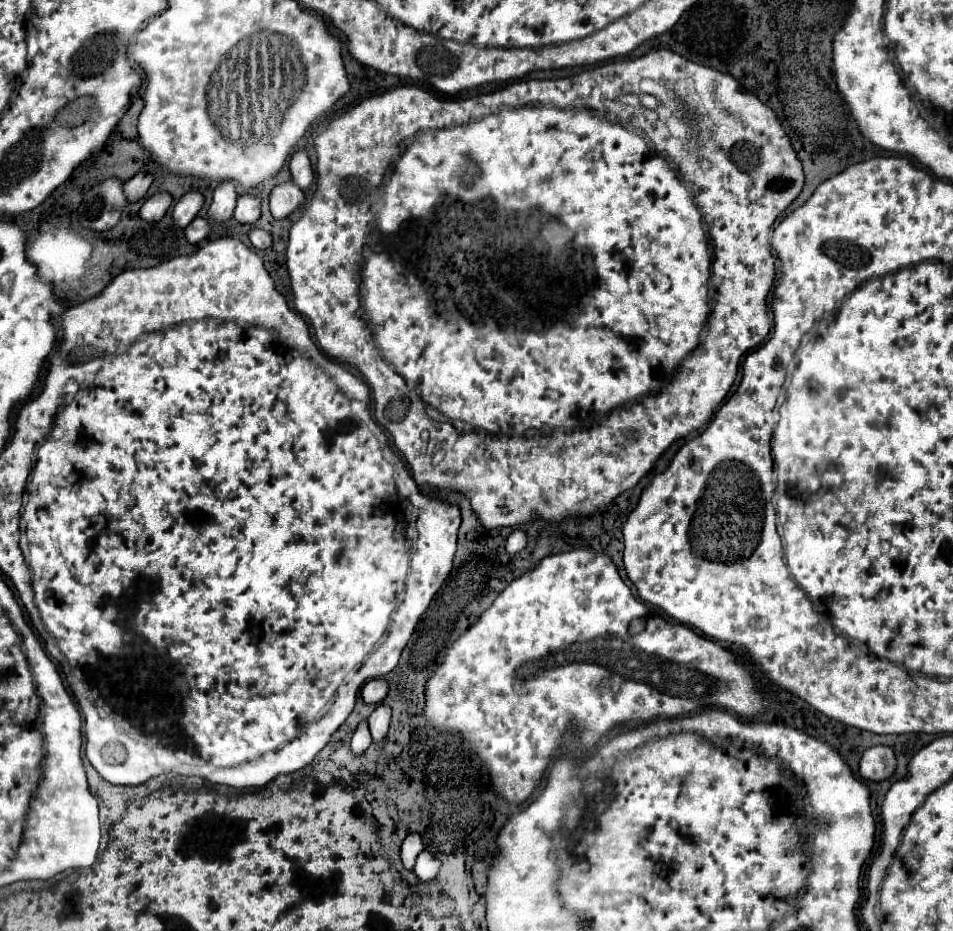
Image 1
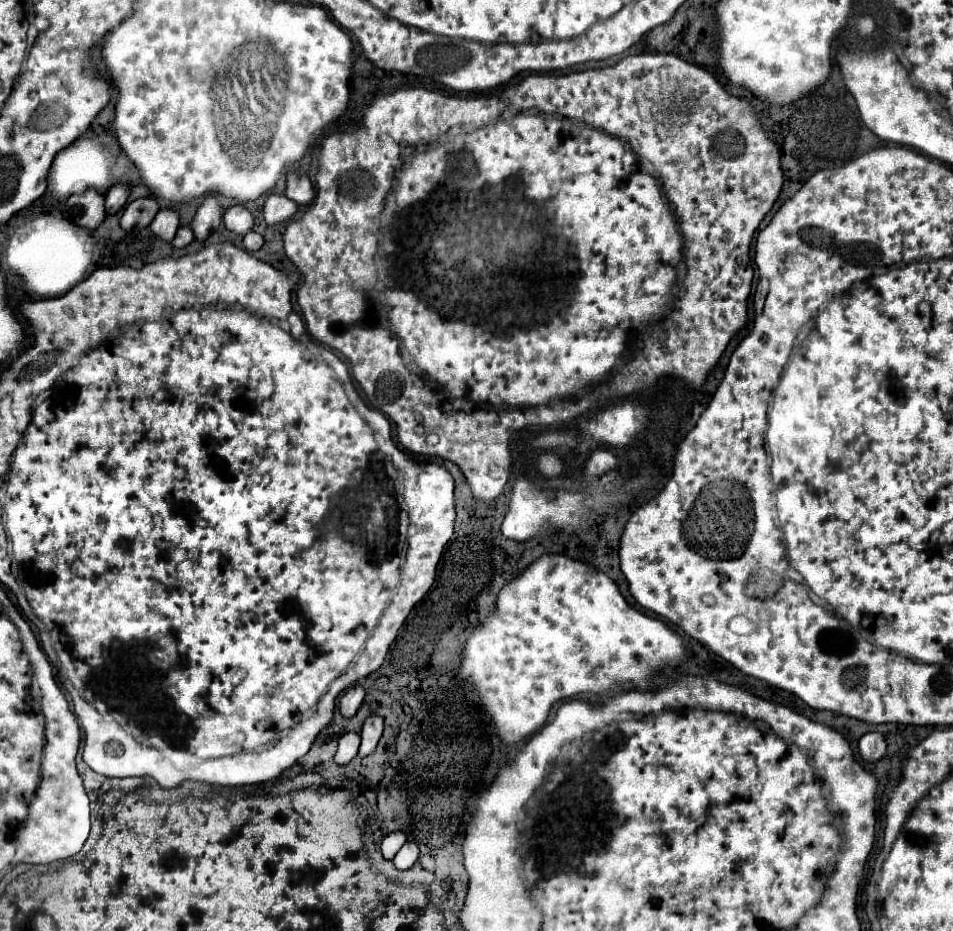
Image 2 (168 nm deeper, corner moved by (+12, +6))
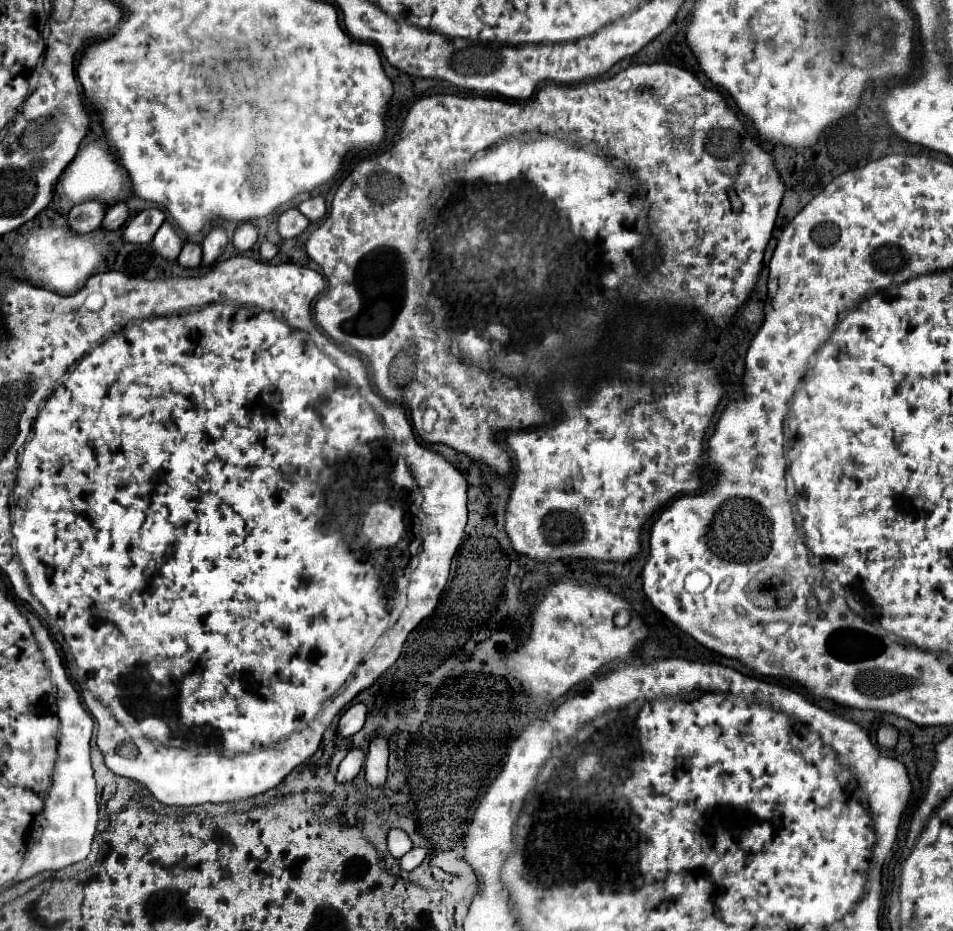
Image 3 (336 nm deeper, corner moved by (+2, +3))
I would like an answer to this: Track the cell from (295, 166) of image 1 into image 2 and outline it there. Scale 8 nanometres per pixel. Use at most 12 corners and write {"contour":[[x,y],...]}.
{"contour":[[290,172],[286,196],[310,204],[314,188],[302,172]]}

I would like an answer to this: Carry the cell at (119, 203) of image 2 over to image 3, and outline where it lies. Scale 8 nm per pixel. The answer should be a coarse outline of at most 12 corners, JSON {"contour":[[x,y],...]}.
{"contour":[[126,203],[106,211],[102,227],[114,231],[128,219]]}

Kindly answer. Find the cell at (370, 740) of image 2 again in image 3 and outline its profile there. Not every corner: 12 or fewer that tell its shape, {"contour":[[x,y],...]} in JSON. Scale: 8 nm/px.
{"contour":[[374,737],[366,755],[366,781],[386,781],[388,741]]}

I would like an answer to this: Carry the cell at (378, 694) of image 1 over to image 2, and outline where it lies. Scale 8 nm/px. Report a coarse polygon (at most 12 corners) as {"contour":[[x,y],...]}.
{"contour":[[360,686],[340,698],[340,714],[352,718],[364,700]]}

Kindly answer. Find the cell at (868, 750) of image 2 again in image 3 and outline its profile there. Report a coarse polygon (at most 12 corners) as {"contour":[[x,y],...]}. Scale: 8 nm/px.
{"contour":[[880,727],[876,743],[880,749],[892,749],[898,739],[894,727]]}

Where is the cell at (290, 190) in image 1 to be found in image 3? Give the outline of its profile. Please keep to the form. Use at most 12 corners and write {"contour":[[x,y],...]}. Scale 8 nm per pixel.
{"contour":[[298,209],[278,217],[282,239],[300,235],[310,221]]}

